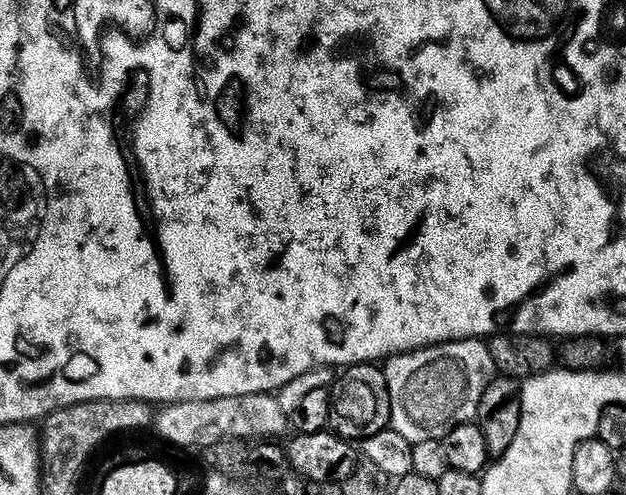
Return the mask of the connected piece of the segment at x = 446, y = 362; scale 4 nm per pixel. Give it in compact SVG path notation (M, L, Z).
M462 339L451 343L451 355L439 345L433 354L428 363L421 364L412 373L403 395L403 411L395 409L391 412L390 430L401 433L401 437L413 445L438 444L455 427L478 420L484 410L485 396L497 379L493 353L484 340Z

